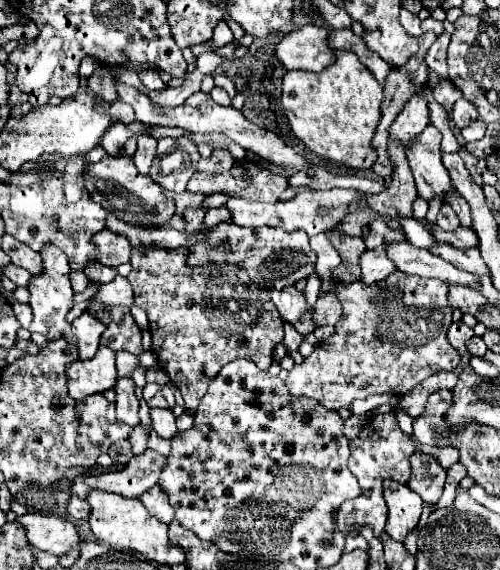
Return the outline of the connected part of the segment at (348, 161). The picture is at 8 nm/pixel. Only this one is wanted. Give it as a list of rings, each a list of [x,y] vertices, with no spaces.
[[[336,51],[336,63],[326,67],[320,73],[312,73],[312,71],[288,71],[284,75],[284,87],[282,87],[282,109],[288,117],[288,123],[294,131],[294,135],[316,155],[334,161],[334,163],[342,163],[346,167],[352,169],[370,169],[376,159],[378,153],[372,147],[372,139],[376,133],[376,127],[380,123],[380,105],[384,101],[382,95],[382,87],[376,83],[376,79],[372,79],[372,73],[360,63],[360,59],[356,59],[356,55],[352,55],[350,51]]]

